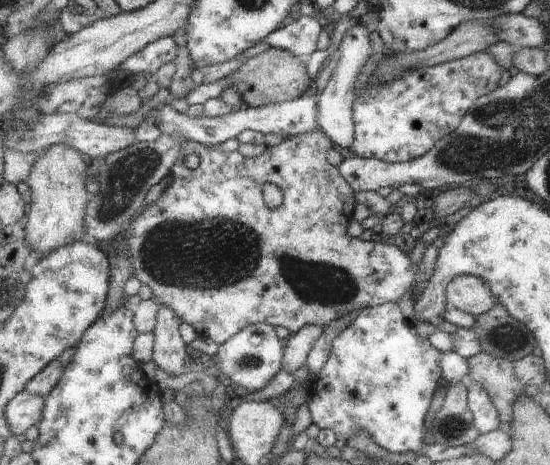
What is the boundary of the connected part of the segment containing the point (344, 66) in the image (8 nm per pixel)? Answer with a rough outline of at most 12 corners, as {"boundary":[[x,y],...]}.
{"boundary":[[358,19],[317,97],[321,130],[352,149],[357,76],[375,54]]}

